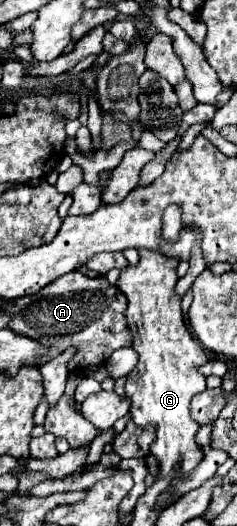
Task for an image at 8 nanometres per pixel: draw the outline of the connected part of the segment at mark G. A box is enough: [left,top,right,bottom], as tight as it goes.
[118,250,208,478]

